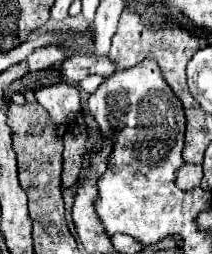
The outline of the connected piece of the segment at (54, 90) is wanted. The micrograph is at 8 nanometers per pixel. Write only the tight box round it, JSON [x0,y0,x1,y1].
[35,82,81,126]

